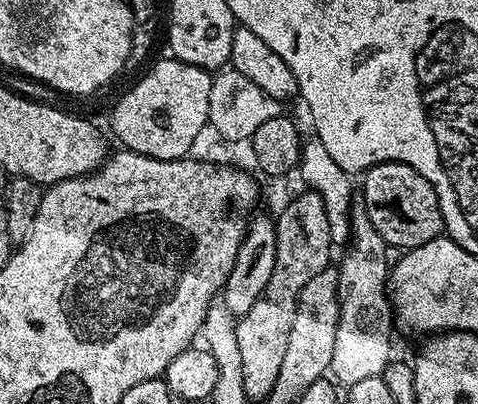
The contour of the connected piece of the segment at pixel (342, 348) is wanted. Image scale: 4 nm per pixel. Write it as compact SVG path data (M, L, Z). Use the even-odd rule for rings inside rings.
M353 202L350 210L350 241L348 242L341 263L337 264L339 291L339 321L337 338L334 341L333 358L329 374L341 386L347 387L359 380L379 377L392 360L392 331L396 329L392 312L391 298L388 294L388 278L390 275L390 260L386 252L388 246L378 231L375 231L369 216L366 215L363 202Z

